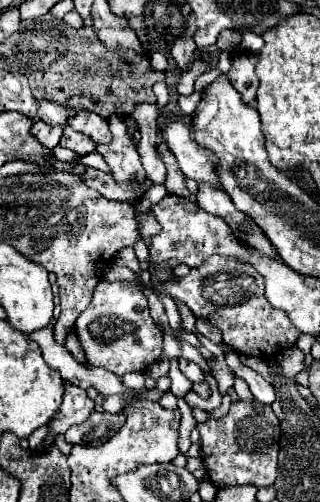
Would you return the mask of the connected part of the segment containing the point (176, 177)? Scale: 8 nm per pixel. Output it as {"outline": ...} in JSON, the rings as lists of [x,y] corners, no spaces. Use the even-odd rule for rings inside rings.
{"outline":[[[160,142],[160,144],[158,144],[158,152],[160,152],[160,156],[162,156],[162,160],[164,160],[166,168],[168,168],[166,190],[168,190],[170,194],[174,194],[174,196],[188,198],[188,196],[190,196],[190,192],[188,192],[188,188],[186,188],[186,184],[184,184],[184,178],[186,178],[186,176],[184,176],[184,174],[182,174],[182,170],[178,168],[178,162],[176,162],[174,154],[168,150],[168,146],[166,146],[164,142]]]}

